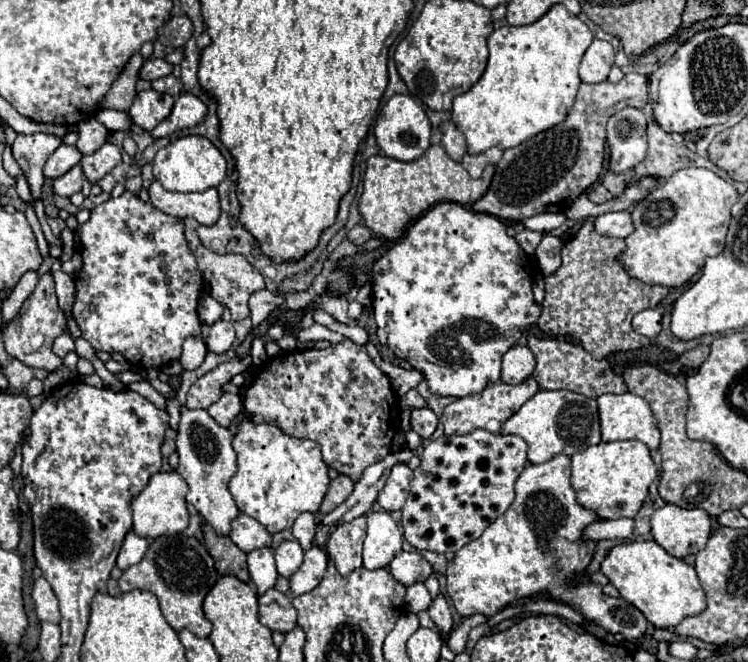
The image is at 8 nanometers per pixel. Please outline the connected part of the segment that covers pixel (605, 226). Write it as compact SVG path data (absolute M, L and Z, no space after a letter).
M617 211L617 213L605 213L595 219L595 229L601 235L609 237L629 237L635 231L633 219L629 211Z

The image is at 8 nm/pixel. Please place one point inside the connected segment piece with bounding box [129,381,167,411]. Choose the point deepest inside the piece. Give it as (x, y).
(144, 387)

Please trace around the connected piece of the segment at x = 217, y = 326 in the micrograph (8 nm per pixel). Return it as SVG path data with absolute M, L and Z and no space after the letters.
M217 321L211 325L209 337L207 337L207 349L213 353L225 353L231 349L235 341L235 329L229 321Z

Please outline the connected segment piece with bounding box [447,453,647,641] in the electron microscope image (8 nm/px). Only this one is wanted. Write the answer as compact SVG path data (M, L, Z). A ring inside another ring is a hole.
M559 453L539 465L529 463L515 483L515 501L509 505L509 509L497 517L479 539L467 543L447 563L447 595L453 599L457 613L461 617L471 617L475 613L493 617L513 601L543 595L543 599L569 605L581 613L587 623L595 623L607 633L623 633L629 641L639 639L647 629L647 619L643 613L623 599L605 595L603 587L593 583L587 573L597 541L587 541L583 531L599 519L601 517L595 511L583 507L577 501L577 493L571 485L571 461L565 453Z

